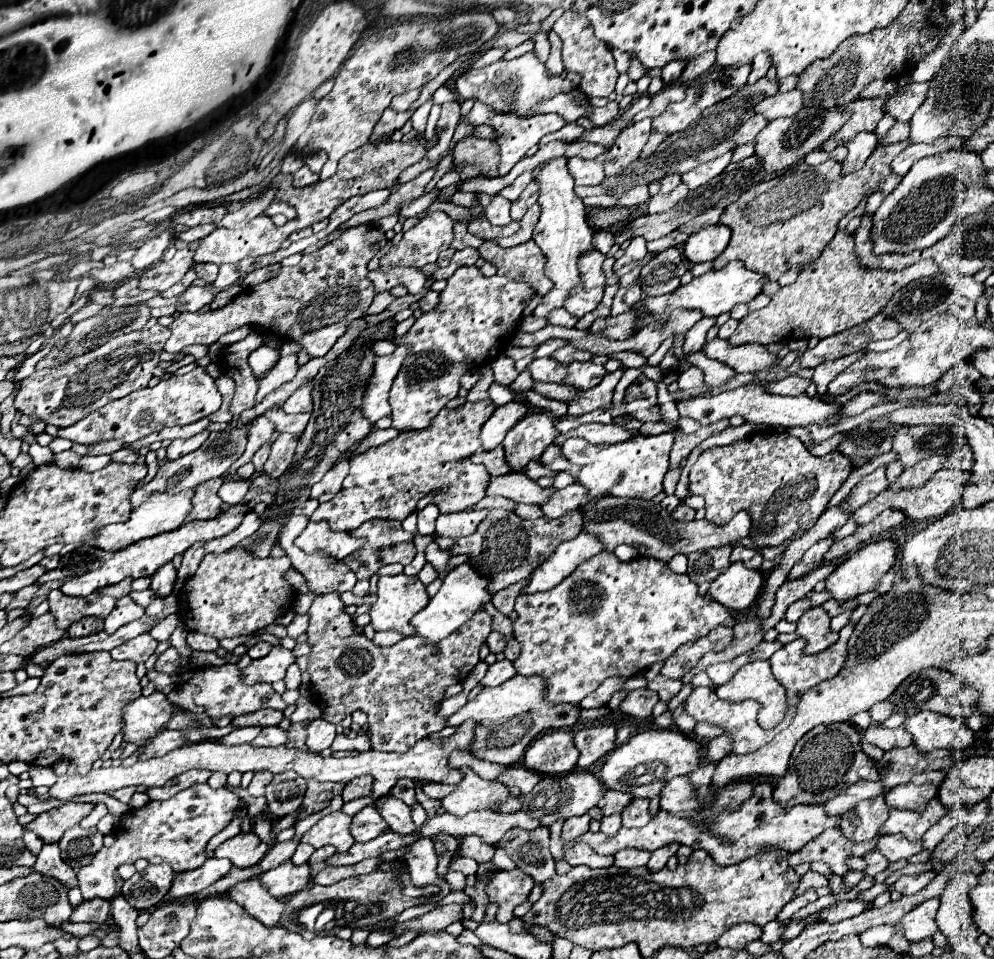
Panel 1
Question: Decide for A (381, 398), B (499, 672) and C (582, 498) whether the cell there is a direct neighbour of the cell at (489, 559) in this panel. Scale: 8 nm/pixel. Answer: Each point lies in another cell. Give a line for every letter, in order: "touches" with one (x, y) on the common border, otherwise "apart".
A: apart
B: apart
C: touches (562, 515)

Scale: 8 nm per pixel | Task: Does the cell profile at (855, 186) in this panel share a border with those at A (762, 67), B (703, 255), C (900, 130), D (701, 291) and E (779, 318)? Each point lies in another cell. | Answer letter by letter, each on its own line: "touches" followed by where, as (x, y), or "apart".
A: apart
B: touches (729, 240)
C: touches (895, 142)
D: touches (743, 265)
E: touches (821, 252)

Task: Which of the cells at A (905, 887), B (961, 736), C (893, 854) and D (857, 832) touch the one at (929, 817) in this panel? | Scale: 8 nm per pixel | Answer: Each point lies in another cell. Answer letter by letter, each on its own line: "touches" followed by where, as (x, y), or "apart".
A: apart
B: apart
C: touches (901, 834)
D: touches (884, 821)

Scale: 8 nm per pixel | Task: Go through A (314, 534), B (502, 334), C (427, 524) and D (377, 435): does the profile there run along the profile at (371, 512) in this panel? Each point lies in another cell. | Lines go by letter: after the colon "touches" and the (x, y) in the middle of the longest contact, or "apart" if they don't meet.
A: touches (329, 526)
B: touches (425, 428)
C: touches (436, 506)
D: touches (375, 446)

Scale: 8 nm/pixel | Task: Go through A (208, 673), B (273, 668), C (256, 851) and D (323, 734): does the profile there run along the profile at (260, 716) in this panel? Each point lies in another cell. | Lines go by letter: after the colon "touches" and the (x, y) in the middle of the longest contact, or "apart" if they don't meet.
A: touches (258, 710)
B: apart
C: apart
D: apart

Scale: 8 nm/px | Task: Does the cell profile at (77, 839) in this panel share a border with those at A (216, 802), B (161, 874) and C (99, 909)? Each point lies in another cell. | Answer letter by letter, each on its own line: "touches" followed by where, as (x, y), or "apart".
A: touches (91, 859)
B: apart
C: apart

